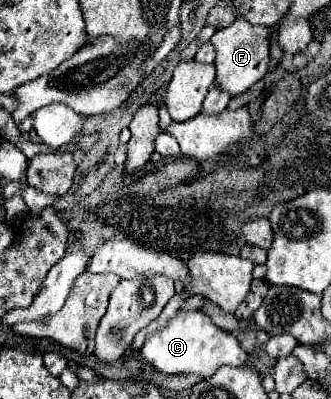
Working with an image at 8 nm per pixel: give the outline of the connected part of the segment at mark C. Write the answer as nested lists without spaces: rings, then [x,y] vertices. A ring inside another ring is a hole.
[[[177,311],[165,329],[147,337],[145,345],[139,349],[139,355],[161,373],[193,373],[201,379],[209,379],[221,365],[241,367],[247,361],[247,353],[243,351],[239,339],[233,333],[213,325],[213,321],[201,311]]]

